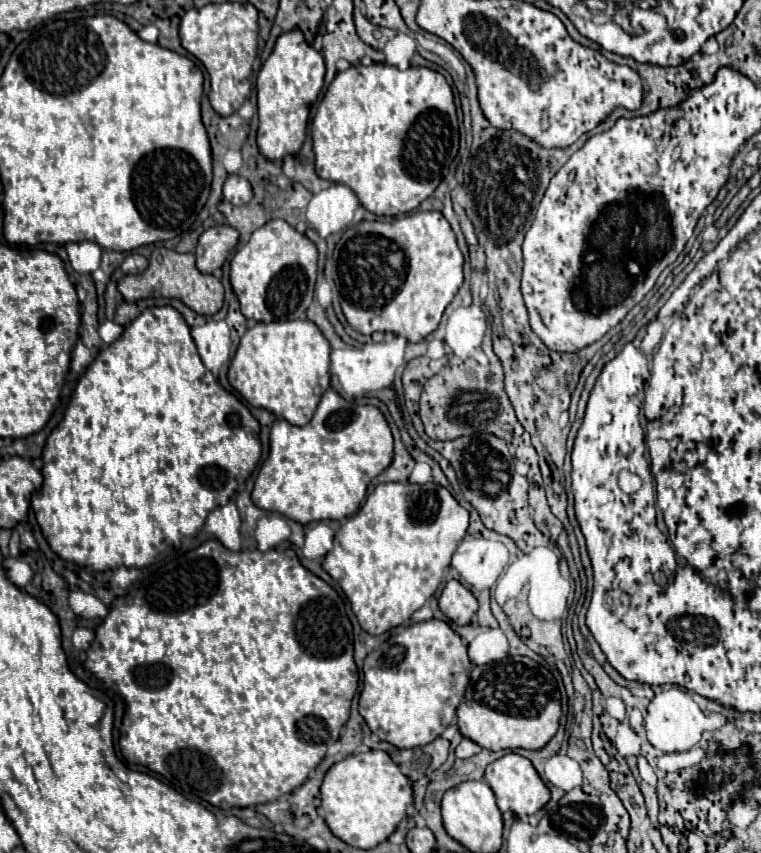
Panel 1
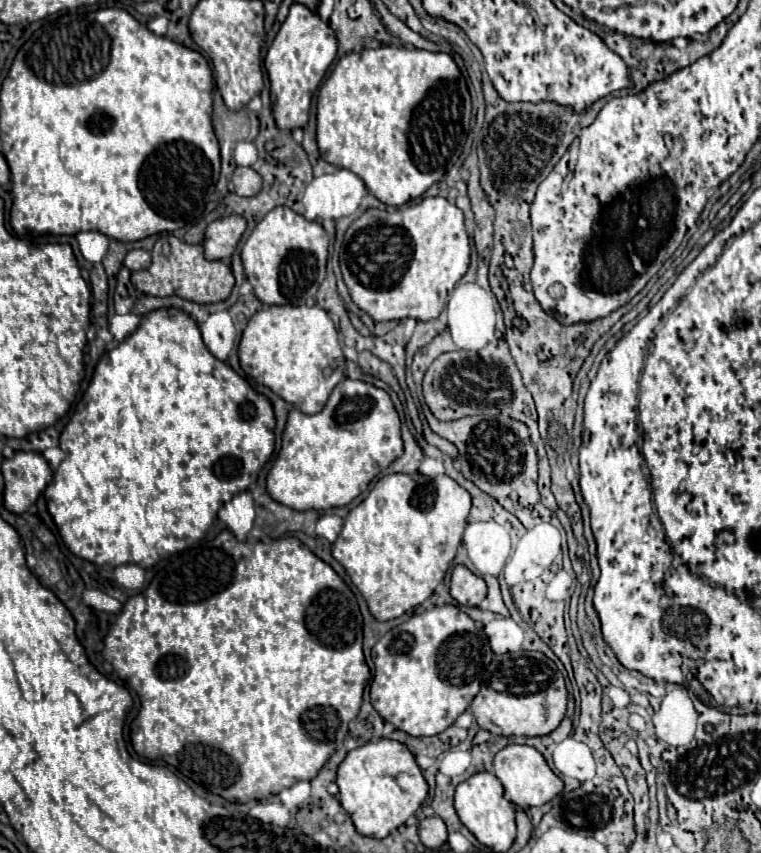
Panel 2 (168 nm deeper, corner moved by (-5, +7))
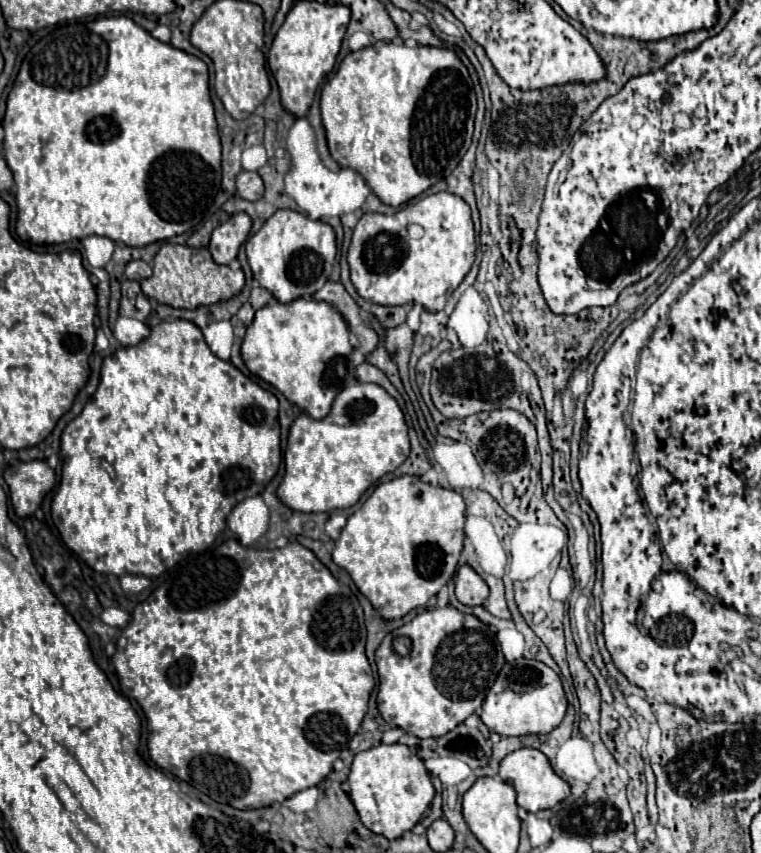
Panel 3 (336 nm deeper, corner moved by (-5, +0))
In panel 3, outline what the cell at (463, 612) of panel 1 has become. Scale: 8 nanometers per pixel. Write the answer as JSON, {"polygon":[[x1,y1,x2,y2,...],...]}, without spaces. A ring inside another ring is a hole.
{"polygon":[[469,565,459,567,455,575,455,597,463,605,483,605,487,595,489,595,487,583]]}

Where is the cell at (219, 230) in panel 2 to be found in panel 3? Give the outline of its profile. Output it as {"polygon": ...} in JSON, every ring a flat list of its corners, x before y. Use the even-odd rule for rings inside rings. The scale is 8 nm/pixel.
{"polygon":[[237,213,227,223,219,225,213,231,211,243,209,243,209,251,213,255,213,261,219,265,231,263,237,257,239,247,247,239,249,229,251,229,251,219,245,213]]}

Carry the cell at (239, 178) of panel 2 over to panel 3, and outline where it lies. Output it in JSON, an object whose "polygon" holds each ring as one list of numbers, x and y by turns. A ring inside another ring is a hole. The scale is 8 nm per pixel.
{"polygon":[[241,171,237,175,237,195,245,201,257,201,263,195,263,181,257,173]]}

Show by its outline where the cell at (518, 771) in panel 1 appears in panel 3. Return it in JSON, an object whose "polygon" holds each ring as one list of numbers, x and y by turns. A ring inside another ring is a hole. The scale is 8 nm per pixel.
{"polygon":[[523,747,523,749,509,753,499,765,499,777,505,783,515,787,517,805,523,807,525,811,531,811,531,813,535,813,539,809,551,809,569,795,569,785,559,775,555,775,547,757,537,749,525,749]]}

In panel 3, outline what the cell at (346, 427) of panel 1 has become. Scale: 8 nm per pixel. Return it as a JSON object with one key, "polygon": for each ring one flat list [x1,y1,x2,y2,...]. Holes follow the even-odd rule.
{"polygon":[[355,383,345,387,333,401,329,415,321,421,311,419,309,415,301,413,291,429,287,439,287,449,283,455,285,461,285,475,281,485,277,487,277,497,293,511,301,513,319,513,319,511,333,511,333,509,347,509,359,501,359,497,379,481,385,473,395,471,409,455,409,437,403,413,397,401,379,385,375,383]]}

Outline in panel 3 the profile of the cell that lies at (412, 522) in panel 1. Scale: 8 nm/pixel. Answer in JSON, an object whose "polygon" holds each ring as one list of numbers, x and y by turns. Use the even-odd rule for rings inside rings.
{"polygon":[[397,477,379,483,369,499,347,519,347,525,335,541,333,561,351,575,357,589,383,619,401,619,409,611,423,607,453,577,463,549,463,525,465,501,457,491,433,487,419,477]]}

